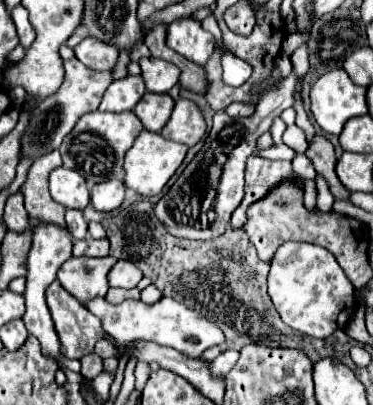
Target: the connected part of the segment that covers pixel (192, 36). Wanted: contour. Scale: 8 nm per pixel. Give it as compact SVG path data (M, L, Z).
M179 18L167 26L167 46L187 60L205 66L213 54L213 36L201 28L201 22L195 18Z

